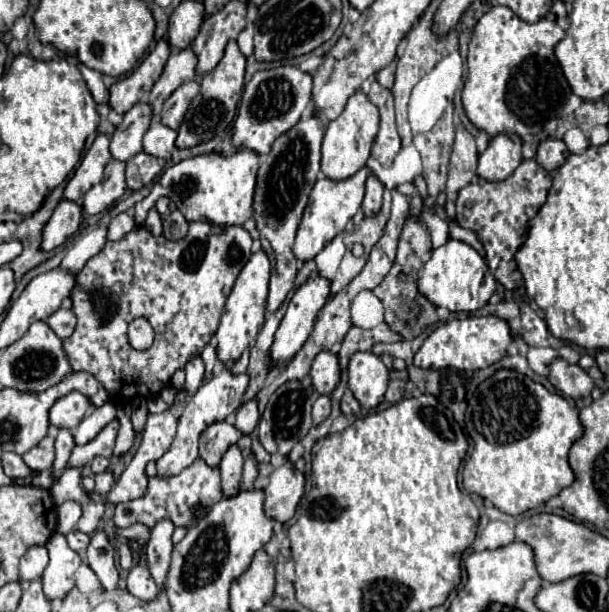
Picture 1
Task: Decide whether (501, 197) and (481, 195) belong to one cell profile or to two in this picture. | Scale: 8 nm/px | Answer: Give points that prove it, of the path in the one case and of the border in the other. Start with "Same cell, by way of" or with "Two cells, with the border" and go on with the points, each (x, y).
Same cell, by way of (484, 188)

